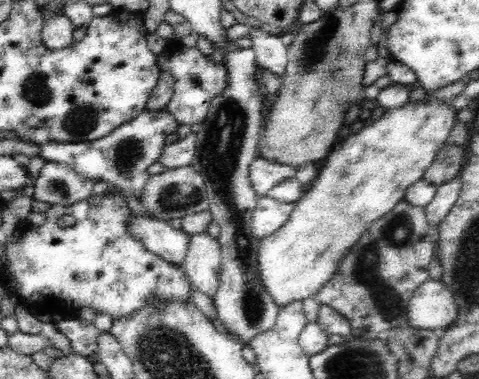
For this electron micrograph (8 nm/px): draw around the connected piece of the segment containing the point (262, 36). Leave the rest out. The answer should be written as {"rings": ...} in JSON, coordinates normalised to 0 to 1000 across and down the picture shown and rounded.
{"rings":[[[534,71],[522,74],[518,98],[526,103],[524,132],[534,140],[539,179],[555,179],[587,203],[601,156],[599,124],[589,113],[585,92],[568,92]]]}

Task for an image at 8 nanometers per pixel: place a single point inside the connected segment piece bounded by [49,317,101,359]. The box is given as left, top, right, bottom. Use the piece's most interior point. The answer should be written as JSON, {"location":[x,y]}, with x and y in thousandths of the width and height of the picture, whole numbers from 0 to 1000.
{"location":[173,887]}

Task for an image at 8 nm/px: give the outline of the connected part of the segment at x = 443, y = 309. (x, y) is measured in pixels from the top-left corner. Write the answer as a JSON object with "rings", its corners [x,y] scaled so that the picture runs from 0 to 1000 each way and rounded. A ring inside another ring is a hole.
{"rings":[[[896,734],[862,770],[850,807],[850,852],[860,865],[885,871],[931,871],[956,834],[956,810],[939,763],[921,741]]]}

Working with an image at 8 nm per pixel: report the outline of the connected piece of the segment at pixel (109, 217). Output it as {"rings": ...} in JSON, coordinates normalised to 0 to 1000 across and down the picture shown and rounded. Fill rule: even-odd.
{"rings":[[[248,512],[192,515],[180,528],[129,544],[109,538],[96,559],[94,588],[86,596],[61,596],[50,588],[44,628],[27,628],[10,646],[17,715],[25,720],[25,747],[35,781],[67,781],[92,776],[109,781],[121,802],[167,818],[194,813],[196,823],[230,828],[236,844],[271,834],[276,823],[305,813],[330,792],[374,792],[384,802],[403,802],[399,736],[390,718],[363,694],[340,686],[334,675],[311,665],[292,633],[267,609],[267,580],[278,565],[267,536]],[[125,570],[154,570],[154,591],[129,602],[121,594]]]}

